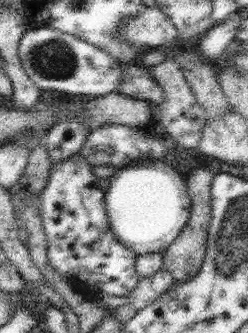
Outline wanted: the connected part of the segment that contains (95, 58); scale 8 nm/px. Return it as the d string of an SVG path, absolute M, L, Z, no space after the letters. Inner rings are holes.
M60 28L29 29L21 37L18 55L25 73L42 91L99 97L117 91L123 82L122 61L111 56L109 51L63 32Z

